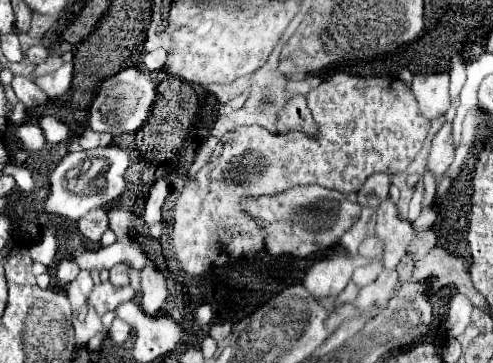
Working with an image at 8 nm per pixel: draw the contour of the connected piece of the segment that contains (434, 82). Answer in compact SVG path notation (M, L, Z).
M447 73L415 75L411 89L413 89L413 95L417 97L421 113L427 119L435 119L447 113L449 109L449 75Z

